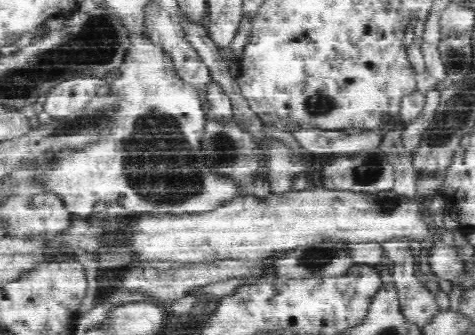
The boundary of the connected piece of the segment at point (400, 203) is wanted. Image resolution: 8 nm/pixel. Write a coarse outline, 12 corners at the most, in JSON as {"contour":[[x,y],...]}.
{"contour":[[392,189],[248,192],[142,216],[147,260],[268,258],[432,234]]}

